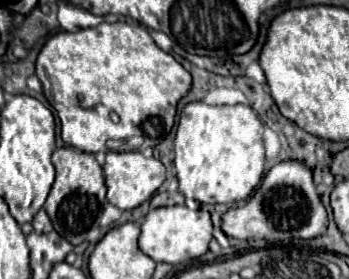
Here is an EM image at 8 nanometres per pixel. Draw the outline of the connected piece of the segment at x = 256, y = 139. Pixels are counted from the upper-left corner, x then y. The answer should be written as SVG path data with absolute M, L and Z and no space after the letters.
M190 102L184 106L174 140L174 168L180 182L180 192L200 204L232 204L246 200L258 186L264 172L264 126L250 106L208 106L204 102Z

